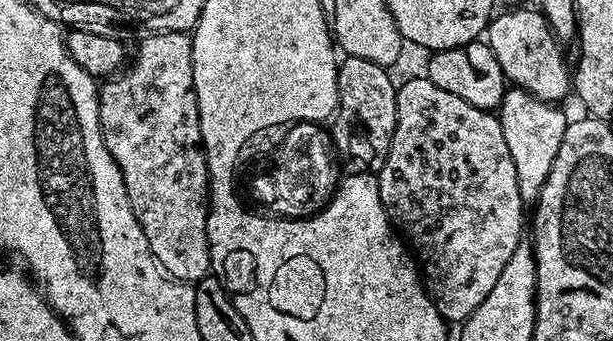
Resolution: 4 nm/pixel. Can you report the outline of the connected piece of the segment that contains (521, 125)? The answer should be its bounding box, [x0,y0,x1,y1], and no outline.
[497,88,569,204]

